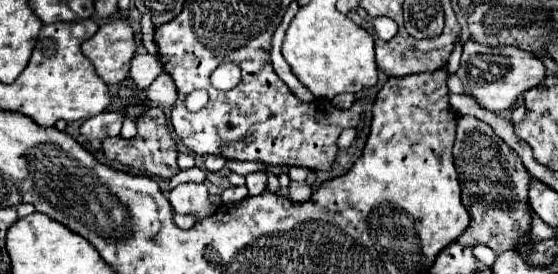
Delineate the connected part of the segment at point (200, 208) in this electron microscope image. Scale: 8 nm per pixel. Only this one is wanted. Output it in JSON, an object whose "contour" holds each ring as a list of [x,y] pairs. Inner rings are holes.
{"contour":[[[180,184],[168,194],[168,200],[176,214],[194,214],[198,216],[198,220],[214,212],[214,208],[208,202],[208,188],[204,184]]]}

